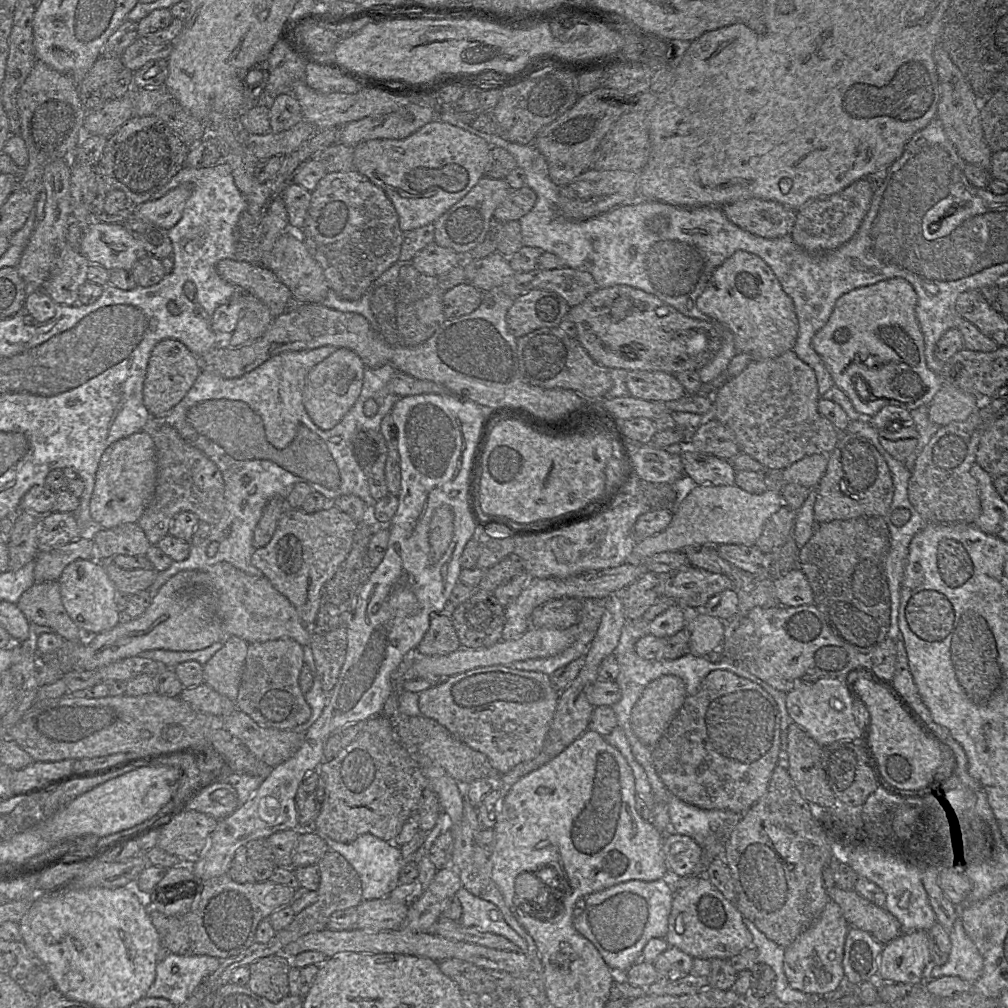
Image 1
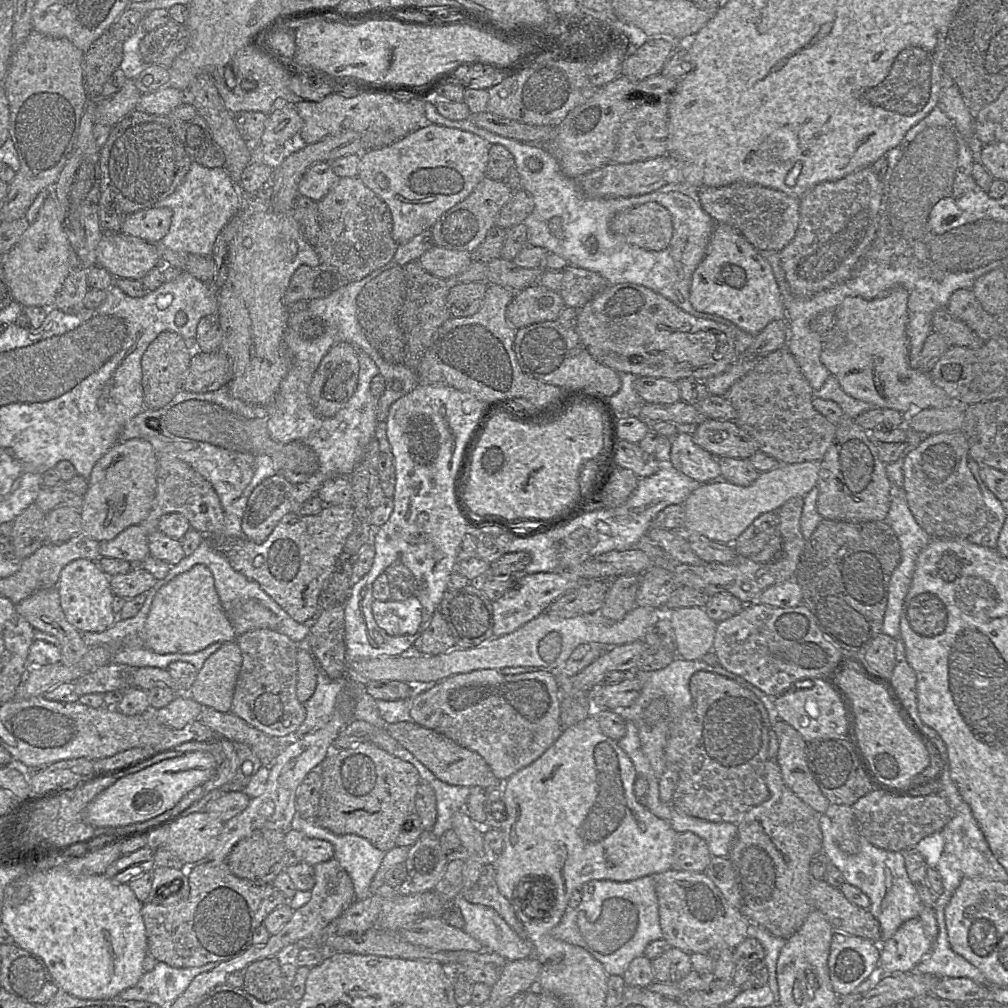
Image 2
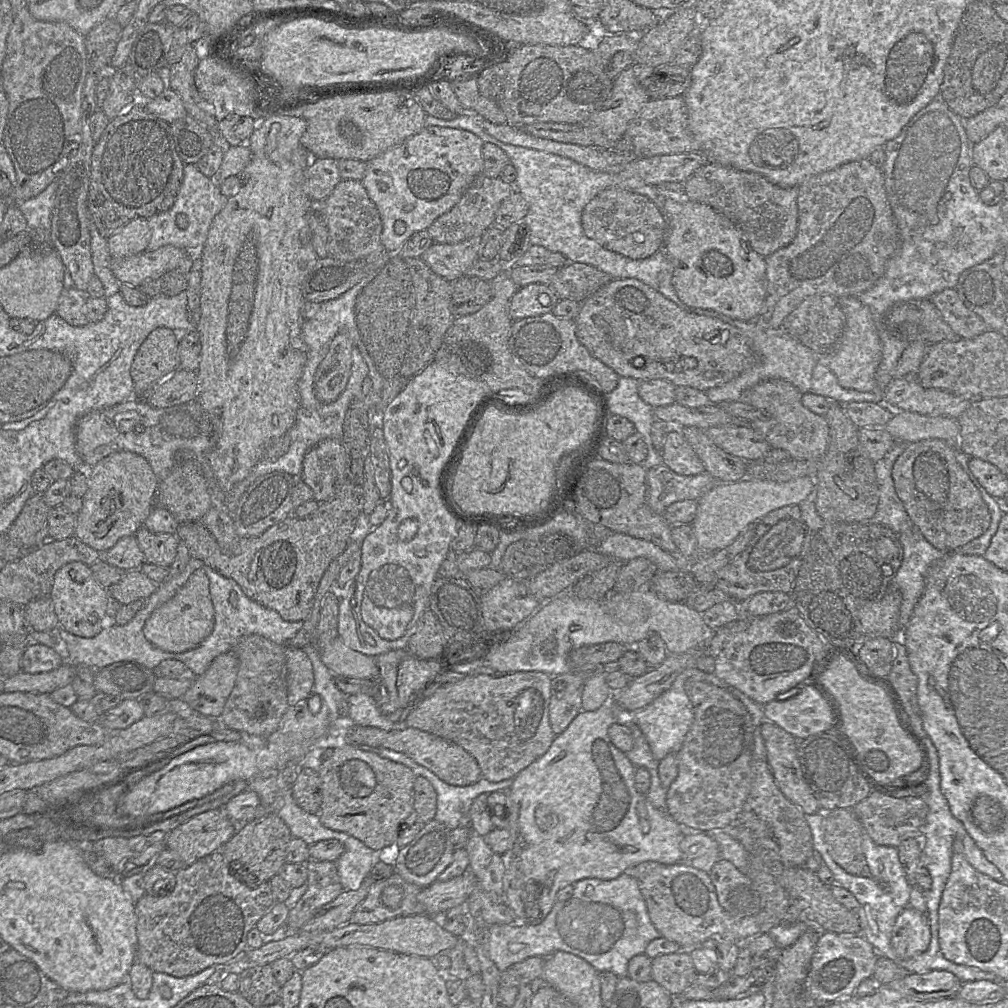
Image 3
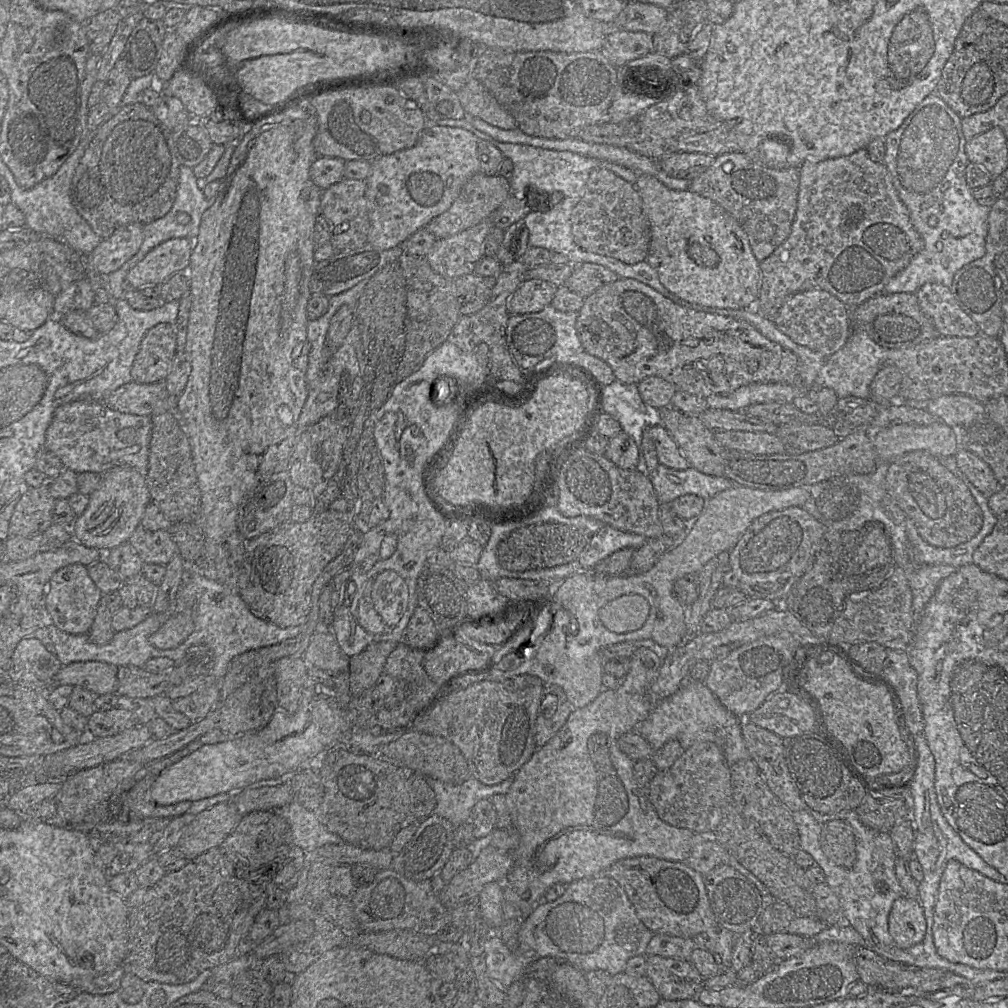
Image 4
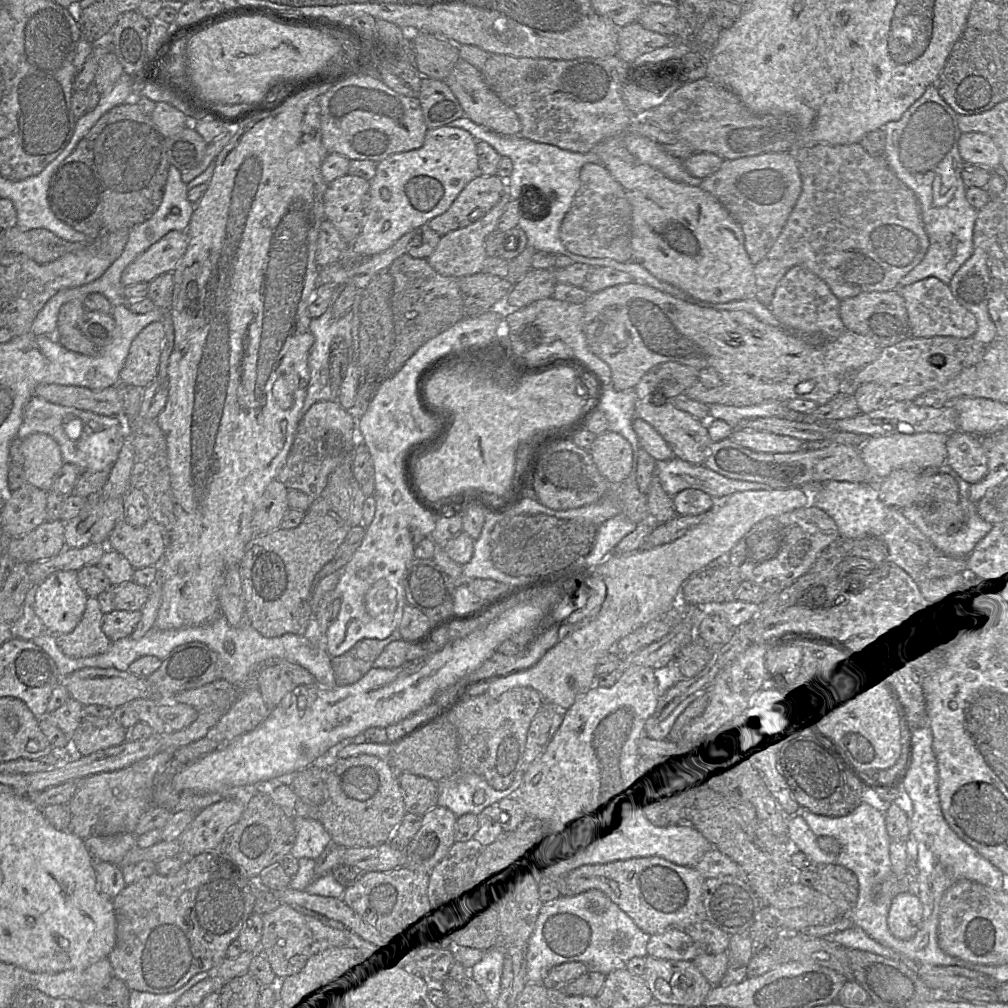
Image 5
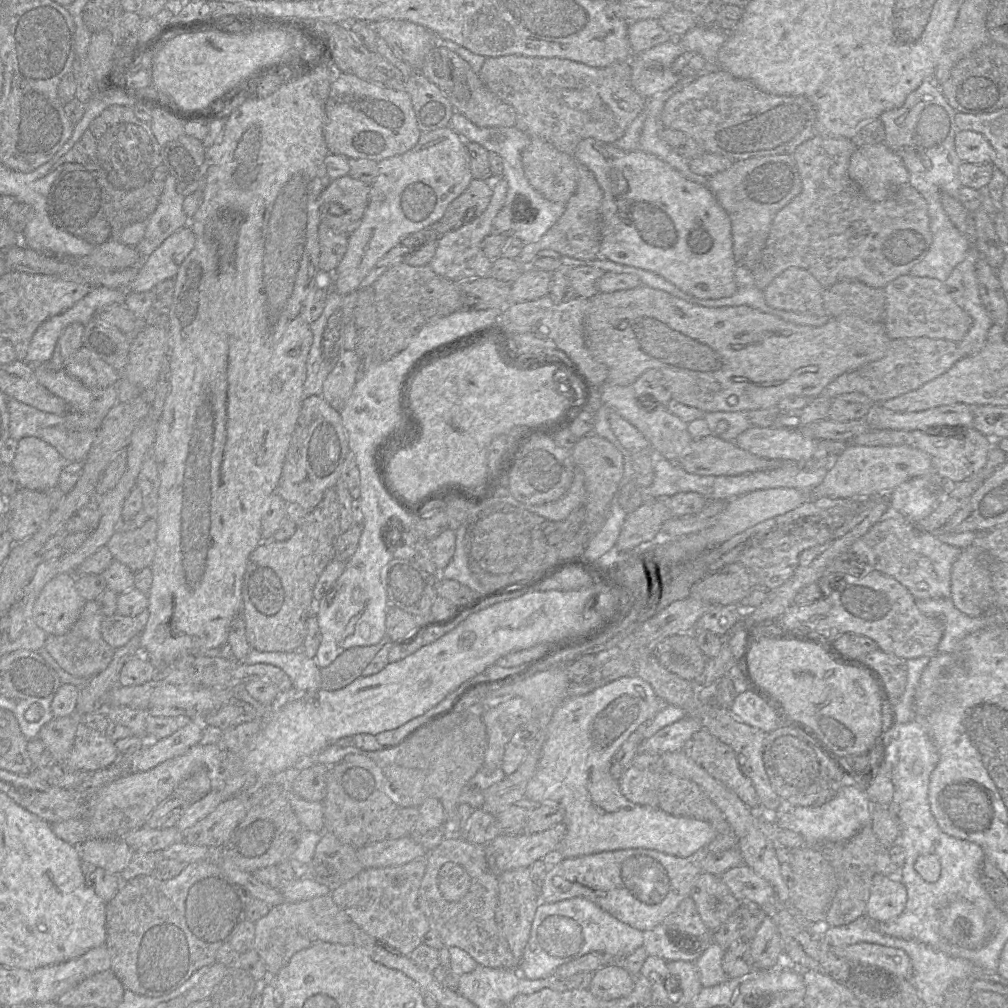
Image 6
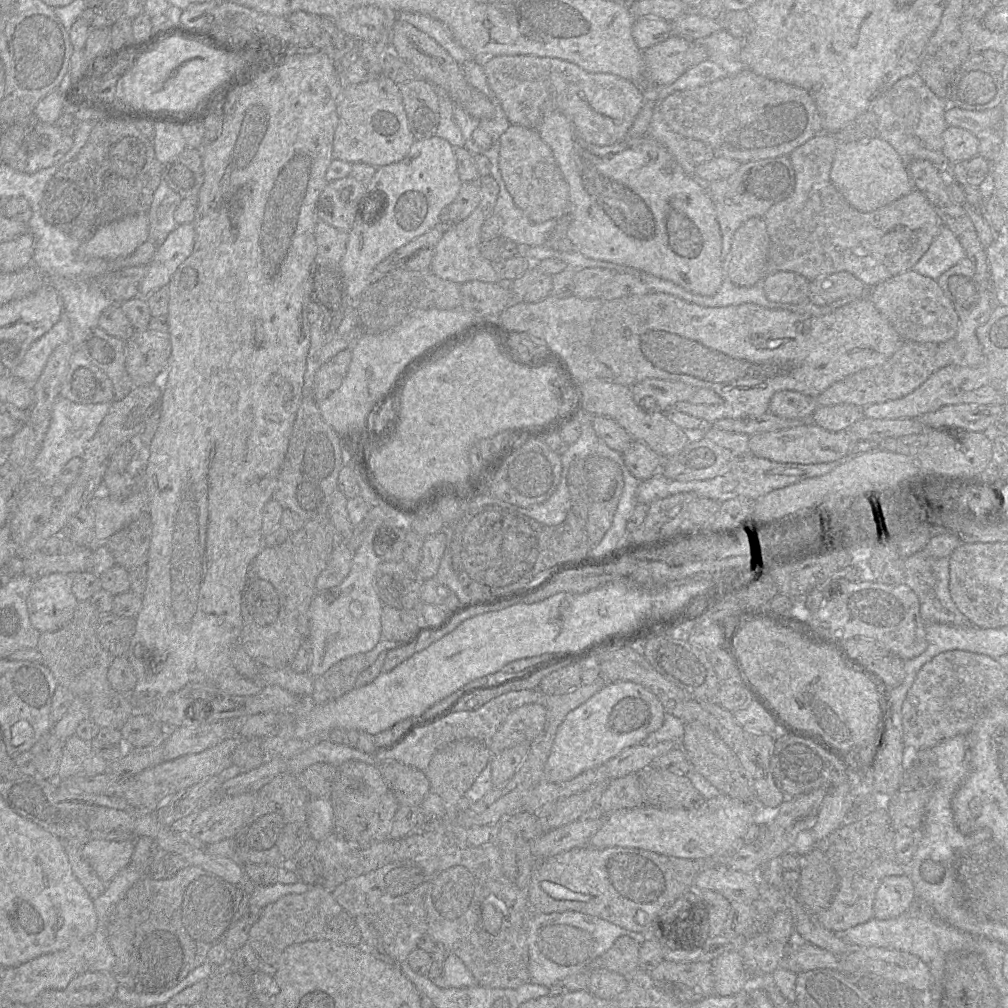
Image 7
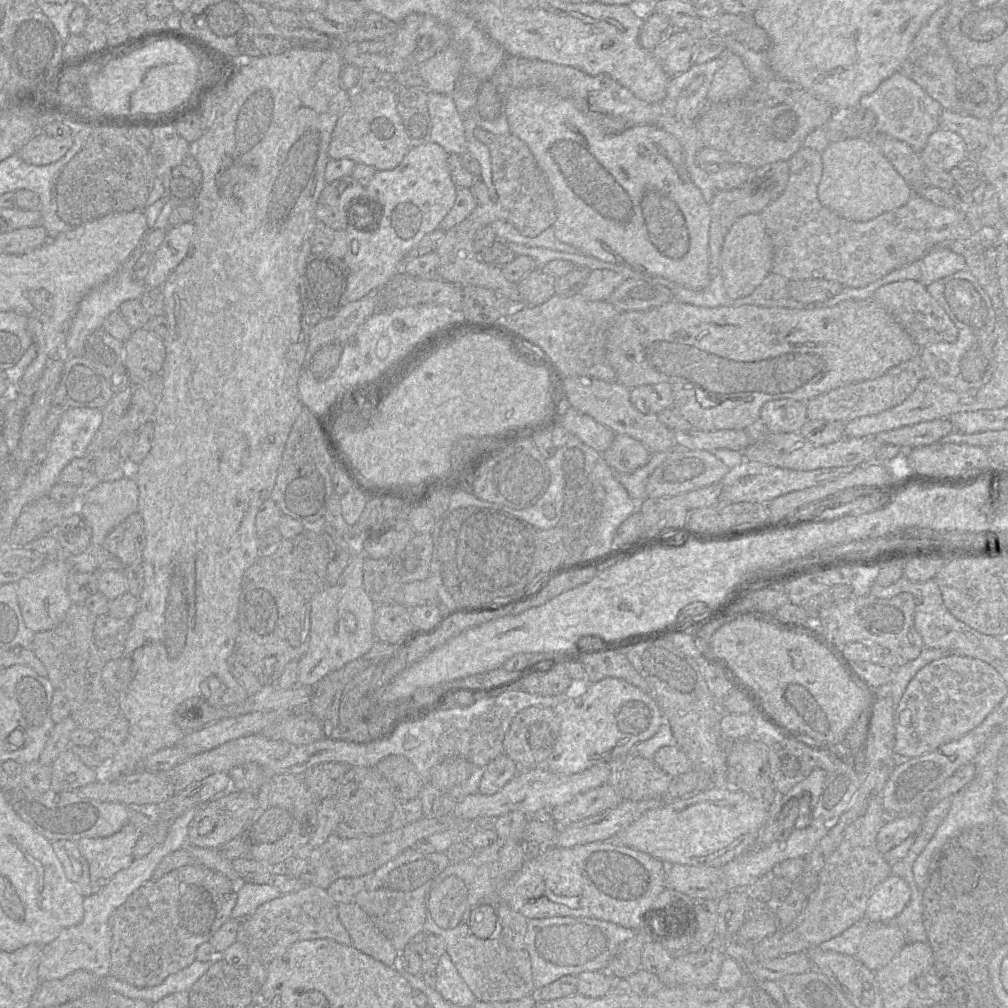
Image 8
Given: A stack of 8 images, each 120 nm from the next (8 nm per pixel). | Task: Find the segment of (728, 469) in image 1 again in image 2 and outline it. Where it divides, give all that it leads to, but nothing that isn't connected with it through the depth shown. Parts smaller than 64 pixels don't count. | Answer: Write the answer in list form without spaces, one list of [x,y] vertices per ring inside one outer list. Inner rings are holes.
[[[677,433],[672,438],[668,465],[701,484],[721,478],[718,459],[698,446],[693,436],[686,433]]]

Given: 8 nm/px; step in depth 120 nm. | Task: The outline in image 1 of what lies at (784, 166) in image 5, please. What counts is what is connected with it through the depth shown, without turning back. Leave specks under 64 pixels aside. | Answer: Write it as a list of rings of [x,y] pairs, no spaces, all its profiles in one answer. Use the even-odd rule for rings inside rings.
[[[749,198],[720,208],[733,224],[766,239],[790,235],[796,223],[796,210],[771,200]]]

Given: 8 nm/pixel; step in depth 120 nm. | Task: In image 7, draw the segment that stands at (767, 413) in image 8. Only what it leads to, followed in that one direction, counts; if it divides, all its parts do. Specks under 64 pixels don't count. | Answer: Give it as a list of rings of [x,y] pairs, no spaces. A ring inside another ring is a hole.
[[[791,391],[775,393],[768,407],[768,412],[774,416],[792,420],[808,420],[817,409],[815,397]]]

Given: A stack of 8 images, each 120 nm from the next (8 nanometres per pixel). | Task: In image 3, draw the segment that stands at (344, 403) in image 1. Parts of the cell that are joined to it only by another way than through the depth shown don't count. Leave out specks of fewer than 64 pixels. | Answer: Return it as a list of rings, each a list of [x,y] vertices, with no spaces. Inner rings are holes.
[[[337,334],[314,376],[314,391],[319,401],[331,403],[346,389],[352,372],[354,344],[345,334]]]

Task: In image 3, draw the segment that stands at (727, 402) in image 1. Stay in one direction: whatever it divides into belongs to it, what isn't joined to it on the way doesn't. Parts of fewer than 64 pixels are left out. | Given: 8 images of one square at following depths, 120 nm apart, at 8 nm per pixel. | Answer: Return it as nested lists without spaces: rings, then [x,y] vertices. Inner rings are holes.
[[[770,379],[746,390],[738,402],[769,413],[767,421],[755,420],[749,426],[762,434],[772,449],[787,451],[791,459],[819,461],[826,453],[830,441],[829,425],[824,416],[816,415],[804,407],[802,396],[793,384],[781,379]]]

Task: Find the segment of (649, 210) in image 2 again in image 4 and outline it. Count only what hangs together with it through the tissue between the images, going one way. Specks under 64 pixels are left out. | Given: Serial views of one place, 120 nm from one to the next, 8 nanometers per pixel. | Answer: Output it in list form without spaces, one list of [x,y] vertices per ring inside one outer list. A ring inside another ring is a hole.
[[[605,168],[591,171],[584,193],[572,210],[571,230],[575,243],[587,252],[615,258],[625,264],[636,264],[647,257],[651,232],[649,221],[643,212],[640,194],[633,184]]]

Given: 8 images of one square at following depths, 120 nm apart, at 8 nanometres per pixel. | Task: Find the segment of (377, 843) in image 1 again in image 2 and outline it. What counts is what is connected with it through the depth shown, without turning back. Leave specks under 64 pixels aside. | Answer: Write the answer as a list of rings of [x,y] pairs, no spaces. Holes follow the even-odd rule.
[[[297,816],[293,828],[299,829],[305,838],[325,840],[333,845],[334,858],[351,877],[356,900],[367,899],[371,895],[371,882],[386,852],[355,834],[336,835],[321,827],[315,820]]]

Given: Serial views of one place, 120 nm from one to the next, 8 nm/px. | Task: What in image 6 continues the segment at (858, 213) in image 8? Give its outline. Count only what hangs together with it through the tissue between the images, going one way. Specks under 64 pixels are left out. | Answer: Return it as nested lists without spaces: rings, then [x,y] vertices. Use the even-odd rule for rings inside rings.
[[[884,143],[857,148],[850,158],[848,173],[874,202],[884,201],[900,187],[910,185],[903,160]]]

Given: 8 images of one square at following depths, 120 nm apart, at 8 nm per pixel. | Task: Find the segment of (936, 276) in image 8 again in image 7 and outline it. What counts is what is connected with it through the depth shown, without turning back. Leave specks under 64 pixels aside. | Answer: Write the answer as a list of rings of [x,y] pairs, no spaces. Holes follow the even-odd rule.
[[[942,226],[941,232],[912,270],[924,277],[937,280],[965,257],[965,251],[958,238],[946,226]]]

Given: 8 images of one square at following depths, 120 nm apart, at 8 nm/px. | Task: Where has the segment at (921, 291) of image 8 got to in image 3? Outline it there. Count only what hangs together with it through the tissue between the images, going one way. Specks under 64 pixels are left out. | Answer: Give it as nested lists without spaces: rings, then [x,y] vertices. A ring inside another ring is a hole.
[[[954,288],[934,294],[930,301],[937,307],[943,319],[960,338],[973,339],[992,330],[980,316],[963,304]]]

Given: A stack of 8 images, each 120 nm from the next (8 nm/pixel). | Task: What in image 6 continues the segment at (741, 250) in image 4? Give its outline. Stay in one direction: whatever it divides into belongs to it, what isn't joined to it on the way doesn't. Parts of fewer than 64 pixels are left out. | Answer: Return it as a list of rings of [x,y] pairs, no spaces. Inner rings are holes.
[[[593,138],[580,141],[573,156],[594,174],[603,192],[599,257],[650,271],[700,299],[730,297],[740,279],[751,279],[751,272],[734,258],[730,218],[707,186],[687,180],[652,154],[640,149],[623,151]]]

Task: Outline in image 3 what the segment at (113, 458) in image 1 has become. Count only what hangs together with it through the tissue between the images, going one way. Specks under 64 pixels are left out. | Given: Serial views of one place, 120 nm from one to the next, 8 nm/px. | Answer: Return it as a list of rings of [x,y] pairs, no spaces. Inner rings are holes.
[[[114,452],[91,468],[87,468],[88,489],[83,506],[76,515],[74,536],[80,541],[104,554],[119,539],[135,535],[144,526],[148,515],[156,505],[159,480],[148,461],[133,452]]]

